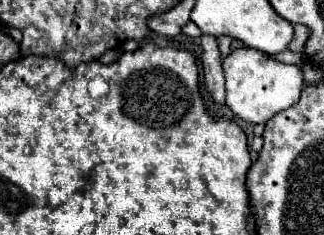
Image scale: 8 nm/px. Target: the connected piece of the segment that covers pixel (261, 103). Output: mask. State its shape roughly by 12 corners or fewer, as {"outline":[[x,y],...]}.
{"outline":[[256,49],[224,61],[226,105],[266,123],[300,99],[304,73]]}

